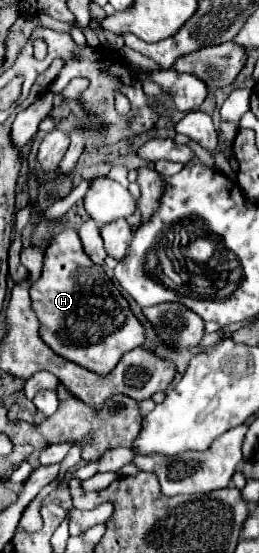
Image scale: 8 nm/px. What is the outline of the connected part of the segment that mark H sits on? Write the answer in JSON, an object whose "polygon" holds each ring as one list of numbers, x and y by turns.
{"polygon":[[65,228,53,236,47,246,43,274,31,290,31,310,41,322,41,340,55,354,79,362,79,366,97,374,107,374,127,350,145,342,141,322,133,316,127,300,107,278,103,268,89,260,75,228]]}

